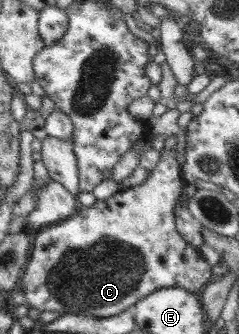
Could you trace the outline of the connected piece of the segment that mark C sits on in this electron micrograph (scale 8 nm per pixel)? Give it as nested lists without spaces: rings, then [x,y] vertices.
[[[163,148],[157,166],[149,171],[143,183],[121,189],[104,201],[97,200],[93,206],[80,206],[72,217],[45,227],[35,236],[28,265],[18,286],[25,294],[27,305],[41,312],[113,317],[131,310],[139,300],[161,288],[179,287],[199,294],[211,279],[212,267],[176,229],[175,205],[187,183],[175,151],[177,148]]]

